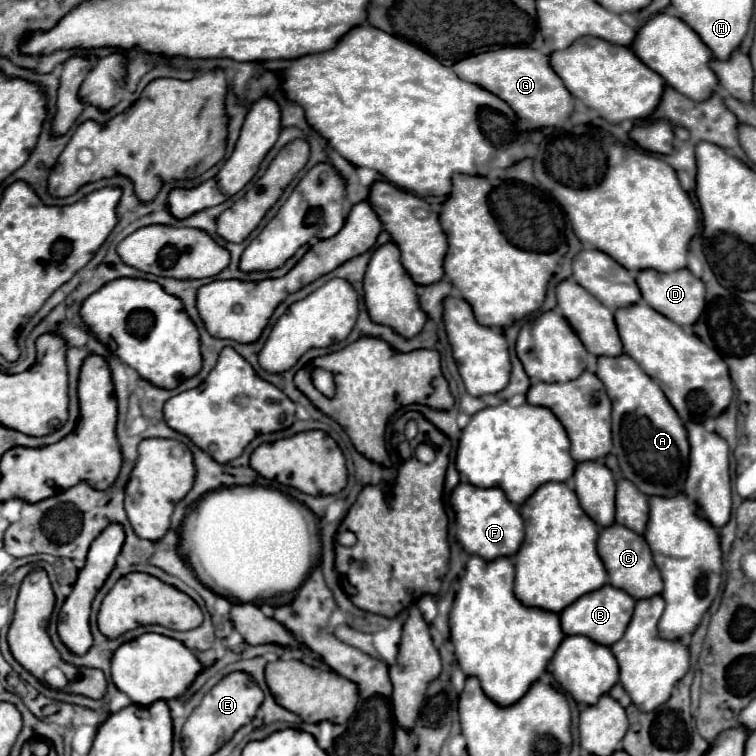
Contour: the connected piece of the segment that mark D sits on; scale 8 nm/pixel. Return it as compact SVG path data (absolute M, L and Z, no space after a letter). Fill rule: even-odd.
M646 269L636 277L636 281L642 291L642 299L652 309L656 309L664 317L668 317L672 323L676 323L680 327L692 327L700 319L700 313L704 311L706 289L704 289L704 283L698 277L694 277L688 269L680 269L674 273L658 273L658 271Z

